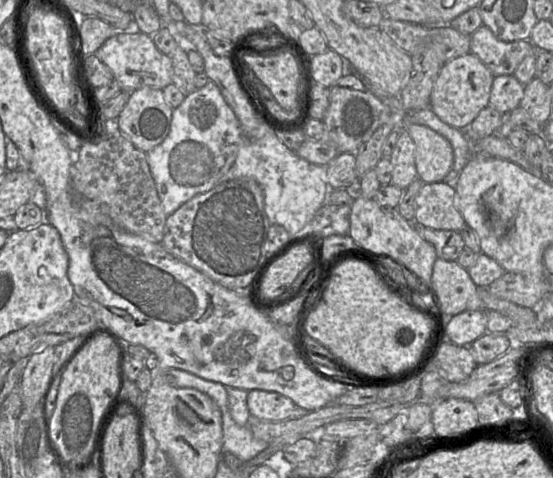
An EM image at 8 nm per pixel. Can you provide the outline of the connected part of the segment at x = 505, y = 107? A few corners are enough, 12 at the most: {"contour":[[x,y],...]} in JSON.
{"contour":[[495,76],[489,106],[501,114],[520,106],[525,86]]}

